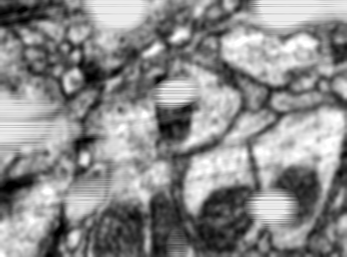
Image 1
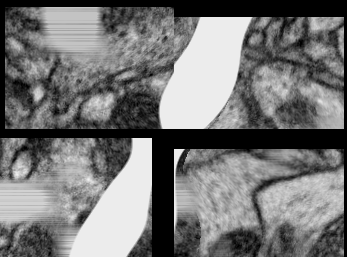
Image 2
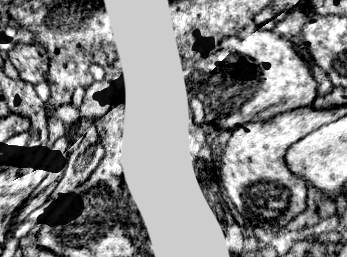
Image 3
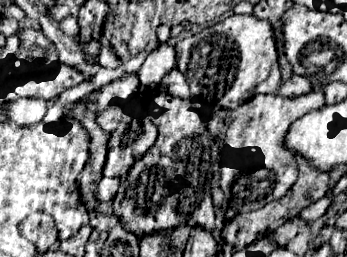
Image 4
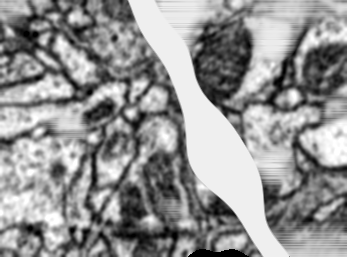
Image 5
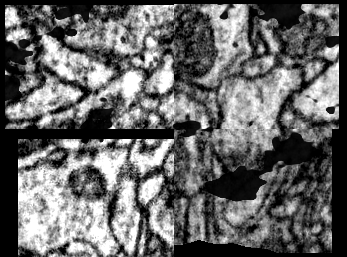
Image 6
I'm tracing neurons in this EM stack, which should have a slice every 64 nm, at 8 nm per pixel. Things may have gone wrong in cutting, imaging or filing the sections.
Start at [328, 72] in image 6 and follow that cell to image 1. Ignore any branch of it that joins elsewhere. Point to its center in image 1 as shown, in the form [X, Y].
[294, 164]

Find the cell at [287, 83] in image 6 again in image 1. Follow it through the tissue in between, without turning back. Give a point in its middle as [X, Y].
[218, 191]

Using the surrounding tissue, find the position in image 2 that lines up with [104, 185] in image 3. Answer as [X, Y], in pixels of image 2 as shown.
[62, 218]

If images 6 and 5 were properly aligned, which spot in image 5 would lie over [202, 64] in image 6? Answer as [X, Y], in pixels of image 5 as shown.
[231, 80]

